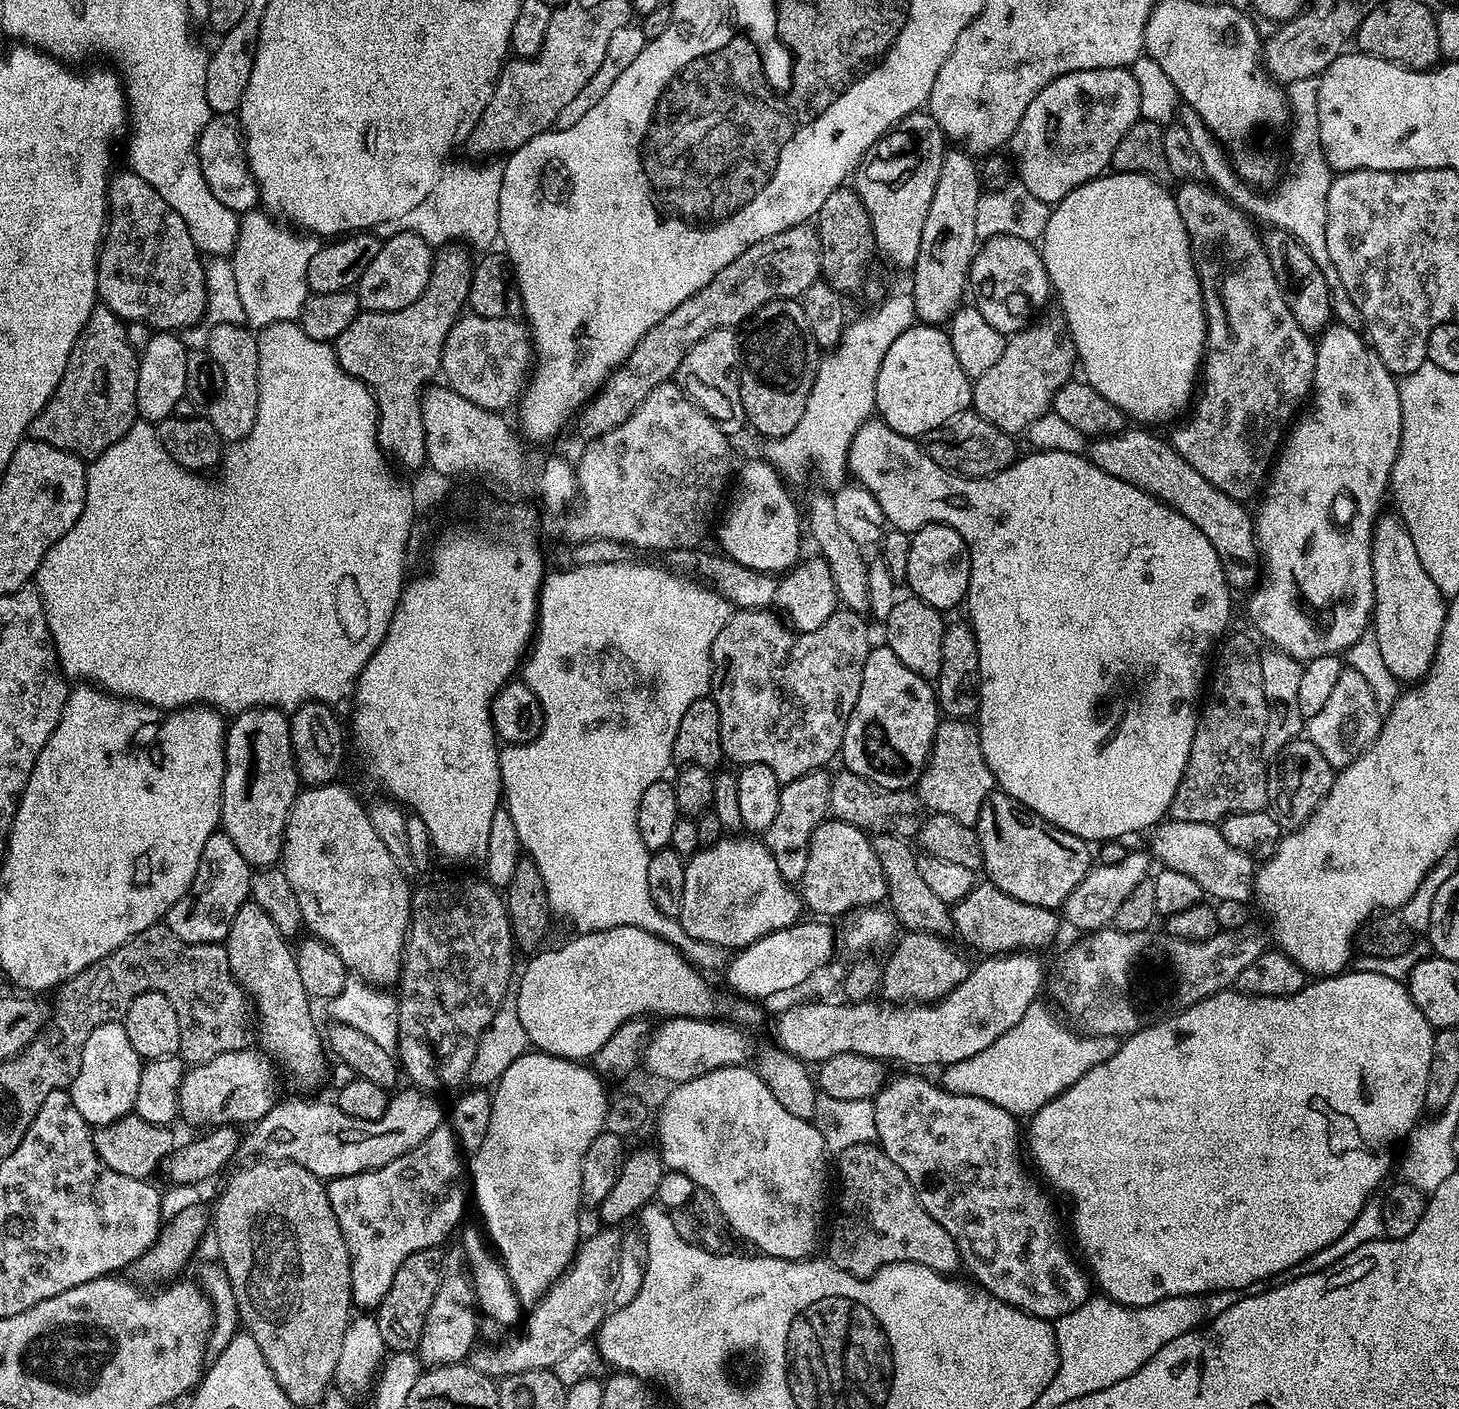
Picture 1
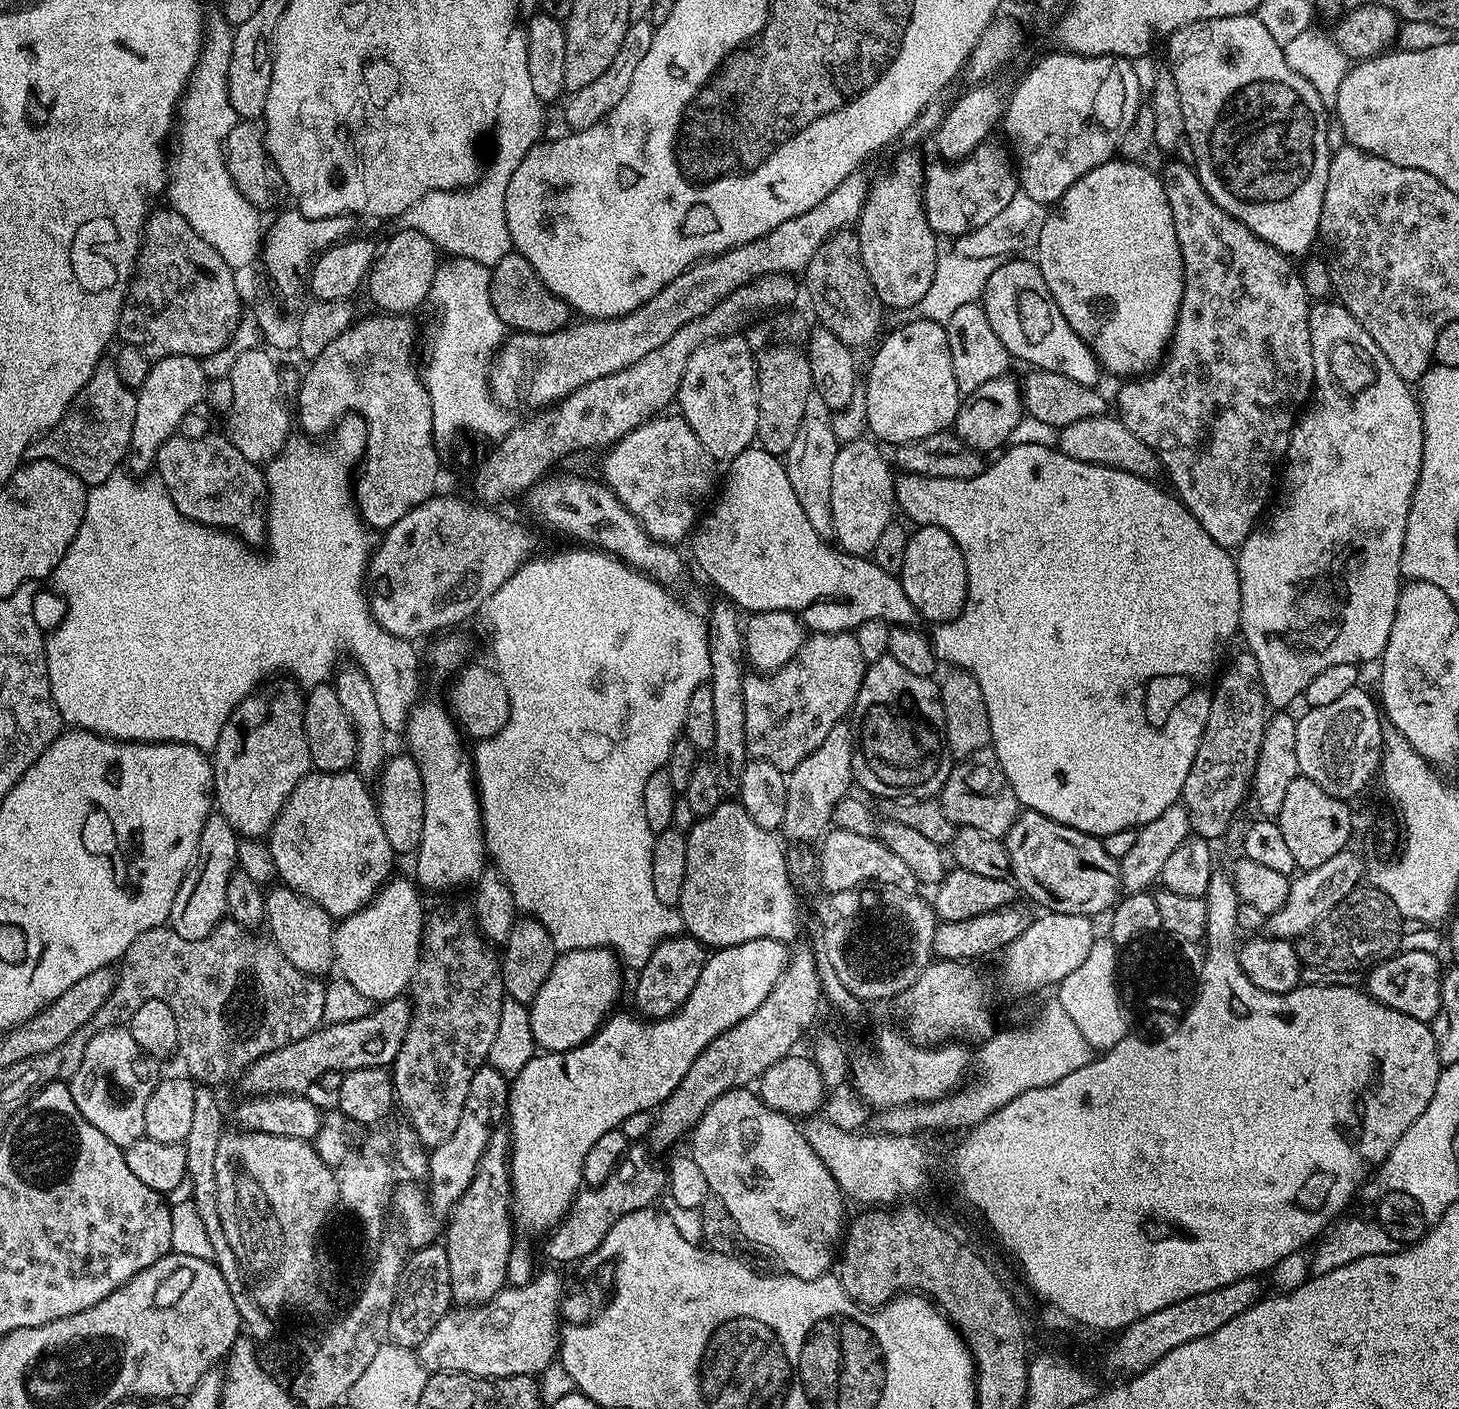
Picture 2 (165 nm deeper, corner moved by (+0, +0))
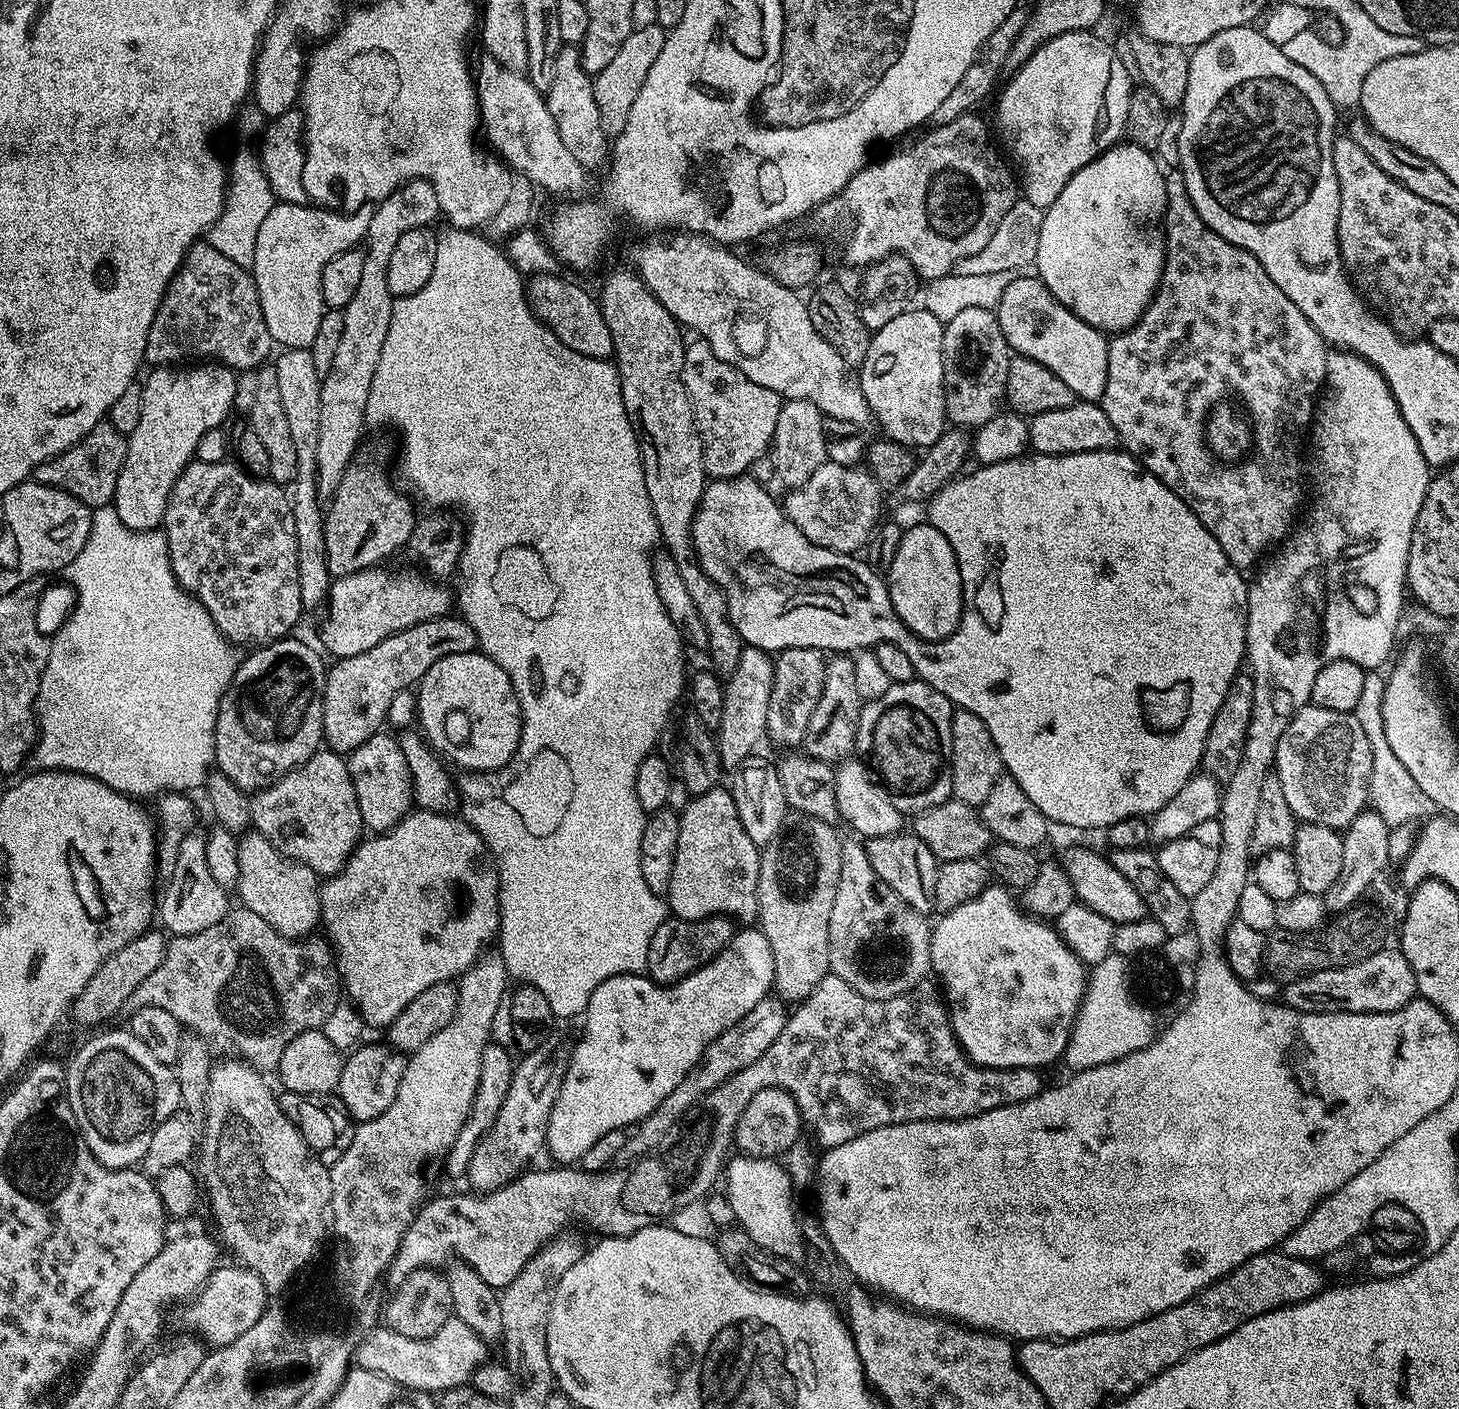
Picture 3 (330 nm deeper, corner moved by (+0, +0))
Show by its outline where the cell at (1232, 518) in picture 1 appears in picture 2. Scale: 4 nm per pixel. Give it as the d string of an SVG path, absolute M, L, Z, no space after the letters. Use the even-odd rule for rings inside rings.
M1112 414L1082 418L1082 422L1070 422L1070 426L1059 429L1058 450L1078 462L1120 468L1151 481L1155 481L1156 475L1159 477L1162 472L1154 450L1150 450L1142 438L1130 434L1130 430L1126 430L1126 426Z

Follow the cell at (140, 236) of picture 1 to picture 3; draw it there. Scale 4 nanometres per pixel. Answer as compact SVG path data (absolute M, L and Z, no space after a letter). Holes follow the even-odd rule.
M206 242L193 244L184 255L176 276L168 283L162 302L154 314L150 334L146 334L145 361L152 366L164 366L169 362L187 361L184 360L187 356L200 356L196 358L207 358L233 370L256 370L267 361L264 359L268 355L273 355L272 350L274 343L263 318L258 290L251 271L230 262L226 254L218 254L218 250L214 250L214 246Z

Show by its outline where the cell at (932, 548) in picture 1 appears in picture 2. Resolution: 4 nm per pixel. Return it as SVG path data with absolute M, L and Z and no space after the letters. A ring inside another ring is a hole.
M925 524L915 531L908 537L906 559L902 562L898 583L908 601L915 606L916 615L921 621L933 620L936 626L948 624L960 617L968 597L968 575L962 550L958 550L954 538L950 538L950 534L938 526Z

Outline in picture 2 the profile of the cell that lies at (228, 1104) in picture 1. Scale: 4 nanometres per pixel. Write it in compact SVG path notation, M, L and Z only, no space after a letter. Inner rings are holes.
M407 999L383 1001L379 1006L373 1007L362 1018L354 1018L350 1022L341 1024L324 1024L309 1034L306 1038L295 1040L278 1050L266 1054L254 1061L242 1073L244 1088L252 1096L294 1096L307 1093L308 1087L315 1085L328 1072L353 1072L354 1070L366 1070L367 1068L388 1068L395 1062L395 1056L402 1048L402 1042L406 1038L406 1032L410 1027L412 1016L412 1004Z

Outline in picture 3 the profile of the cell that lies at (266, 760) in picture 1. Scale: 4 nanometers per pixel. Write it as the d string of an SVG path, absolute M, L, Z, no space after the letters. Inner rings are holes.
M292 639L249 651L218 710L215 767L249 794L281 780L322 748L326 663L310 645Z

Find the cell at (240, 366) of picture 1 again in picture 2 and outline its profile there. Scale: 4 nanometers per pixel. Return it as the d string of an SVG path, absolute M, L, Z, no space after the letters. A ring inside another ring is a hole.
M256 347L254 349L246 350L245 353L239 354L238 358L234 362L233 368L230 370L227 378L230 384L234 388L234 400L233 406L226 415L226 421L228 421L228 429L226 429L226 435L230 443L233 443L234 446L238 448L239 453L243 455L243 457L248 458L250 462L256 464L257 466L267 465L269 460L274 459L276 456L280 455L284 450L284 445L289 443L290 435L288 436L288 412L290 416L290 408L284 405L284 392L280 389L280 372L276 369L276 364L272 361L273 353L271 351L265 350L263 347Z

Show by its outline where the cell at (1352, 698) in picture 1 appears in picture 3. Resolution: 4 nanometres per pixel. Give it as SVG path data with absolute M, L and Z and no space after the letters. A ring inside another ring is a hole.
M1309 703L1308 707L1298 710L1286 726L1276 751L1274 774L1282 782L1282 794L1286 794L1286 803L1296 816L1297 821L1318 826L1330 826L1343 830L1354 822L1354 818L1365 811L1369 803L1368 783L1371 774L1371 746L1354 712L1326 710L1322 706Z

